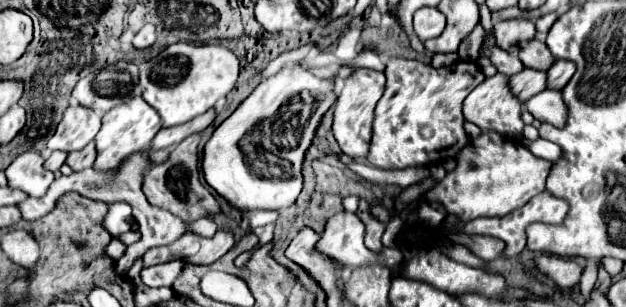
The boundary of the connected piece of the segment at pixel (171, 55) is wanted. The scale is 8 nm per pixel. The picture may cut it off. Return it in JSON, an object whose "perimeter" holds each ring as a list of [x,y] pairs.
{"perimeter":[[[186,42],[170,44],[138,68],[142,98],[160,114],[162,126],[184,124],[204,114],[224,98],[238,80],[238,58],[222,46],[194,46]]]}

